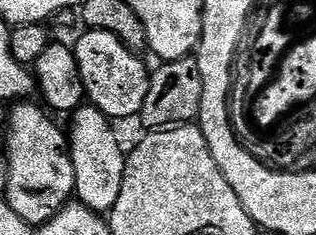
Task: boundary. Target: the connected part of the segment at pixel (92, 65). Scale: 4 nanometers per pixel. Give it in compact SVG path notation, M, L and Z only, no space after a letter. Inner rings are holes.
M83 30L73 53L78 63L79 79L88 103L111 121L132 114L141 115L144 97L148 97L151 72L142 64L141 54L129 51L112 33Z

